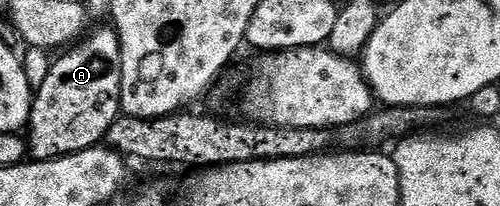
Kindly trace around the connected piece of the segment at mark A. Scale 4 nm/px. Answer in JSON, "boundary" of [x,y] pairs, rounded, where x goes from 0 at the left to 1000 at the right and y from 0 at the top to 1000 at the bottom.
{"boundary":[[[214,121],[152,204],[126,277],[114,282],[80,413],[72,417],[54,612],[54,743],[70,782],[100,782],[196,709],[210,670],[222,597],[242,558],[244,267],[242,199],[232,146]]]}

